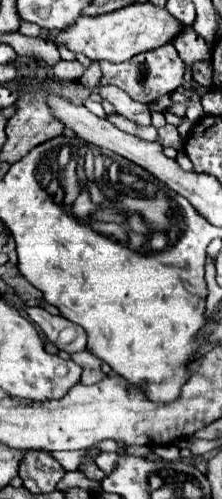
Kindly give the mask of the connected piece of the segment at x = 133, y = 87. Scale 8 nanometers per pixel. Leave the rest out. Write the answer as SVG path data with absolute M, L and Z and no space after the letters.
M172 44L142 52L142 54L134 56L126 62L120 62L120 64L102 60L100 66L102 66L102 82L100 82L98 88L94 88L96 92L102 86L112 84L112 86L118 86L120 90L124 90L132 100L142 102L142 104L152 104L156 98L174 92L184 82L184 62L182 62L182 58L178 56L178 52Z

